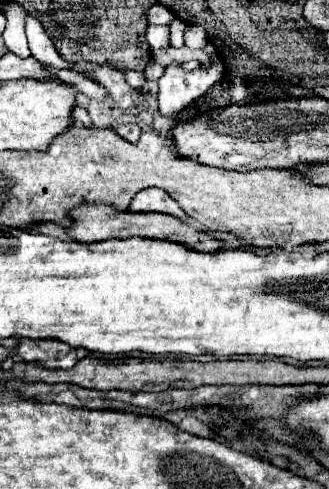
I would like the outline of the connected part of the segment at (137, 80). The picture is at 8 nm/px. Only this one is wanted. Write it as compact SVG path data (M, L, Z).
M122 71L127 83L135 88L142 88L147 84L147 79L143 72L138 71Z

